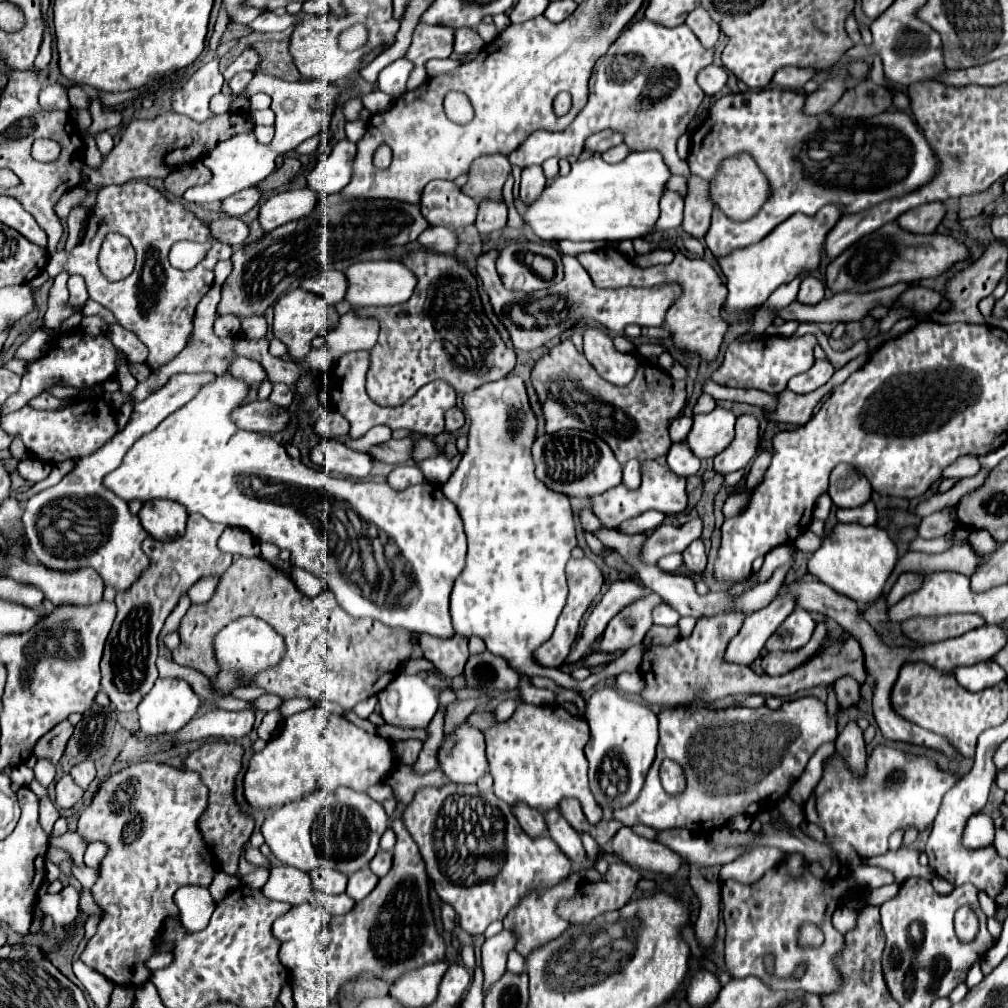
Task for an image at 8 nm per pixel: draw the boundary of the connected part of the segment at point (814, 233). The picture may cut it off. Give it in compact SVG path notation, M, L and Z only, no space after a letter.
M825 205L823 209L817 211L817 215L811 215L811 217L797 213L797 215L791 215L785 223L781 223L781 227L775 227L761 243L755 243L755 245L749 245L743 249L735 249L729 255L725 255L723 259L715 257L723 275L725 275L726 287L729 289L727 305L737 311L745 311L745 309L763 305L779 285L793 281L803 271L815 271L821 265L821 251L823 251L825 237L829 233L829 229L833 229L835 223L841 219L841 215L843 215L841 205Z

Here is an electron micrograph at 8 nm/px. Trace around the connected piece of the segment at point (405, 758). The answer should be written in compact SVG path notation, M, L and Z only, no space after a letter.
M405 739L405 741L393 741L393 743L391 743L397 761L407 763L407 765L413 763L413 761L419 757L421 745L423 745L421 739Z

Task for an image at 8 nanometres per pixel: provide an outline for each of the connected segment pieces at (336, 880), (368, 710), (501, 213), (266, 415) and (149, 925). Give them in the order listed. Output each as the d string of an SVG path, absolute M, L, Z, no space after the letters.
M317 867L309 871L311 883L315 891L325 891L325 893L343 893L347 887L347 875L331 869L331 867Z
M369 697L369 699L365 699L365 701L361 701L353 711L361 717L361 719L367 719L371 713L373 713L373 709L375 709L375 705L377 705L377 697Z
M485 199L479 203L479 215L475 221L479 233L491 235L495 231L505 229L505 225L507 225L507 205L503 201Z
M255 401L249 405L241 405L233 413L233 421L237 423L237 427L247 431L279 433L289 425L291 413L289 409L283 409L269 401Z
M141 761L111 775L95 793L93 803L79 817L77 833L83 837L83 841L87 845L103 841L109 849L99 865L99 879L91 887L93 899L103 909L105 917L101 917L97 933L89 939L79 959L87 967L105 975L115 985L137 989L149 981L149 957L173 949L173 943L161 943L159 935L167 919L179 917L179 909L173 901L175 891L183 885L209 887L209 883L213 881L215 869L205 861L207 845L199 829L199 819L207 809L207 793L209 791L201 783L197 773L159 765L155 761Z

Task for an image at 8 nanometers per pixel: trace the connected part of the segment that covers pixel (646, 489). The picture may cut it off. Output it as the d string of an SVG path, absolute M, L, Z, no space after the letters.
M645 461L641 465L641 485L637 489L629 489L621 483L619 487L613 487L601 495L589 497L589 503L595 517L607 529L617 529L623 521L633 519L651 509L661 511L665 515L677 514L684 511L688 504L686 478L675 475L671 469L667 469L659 461Z

